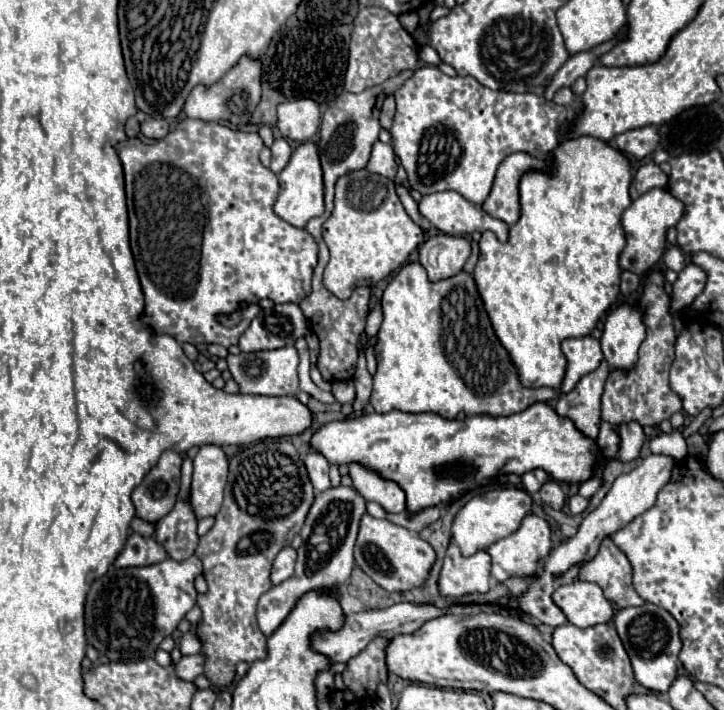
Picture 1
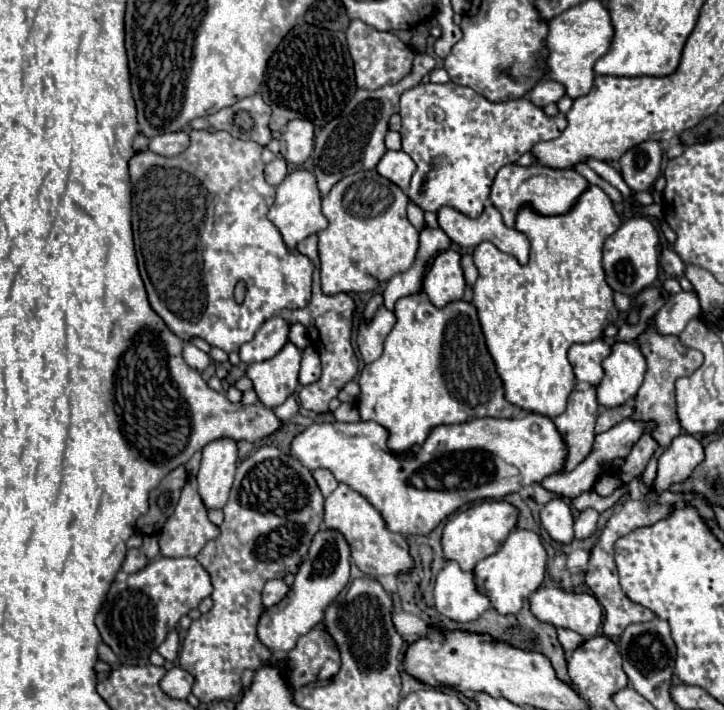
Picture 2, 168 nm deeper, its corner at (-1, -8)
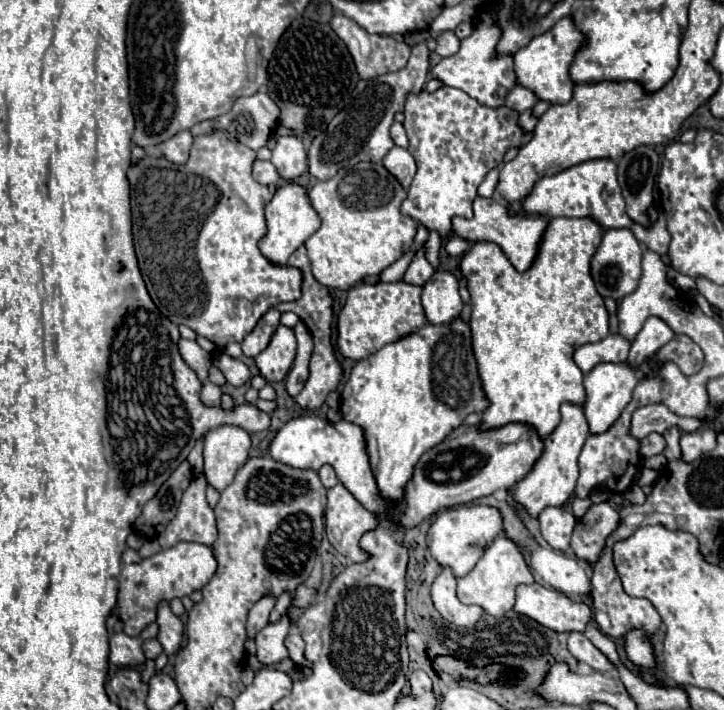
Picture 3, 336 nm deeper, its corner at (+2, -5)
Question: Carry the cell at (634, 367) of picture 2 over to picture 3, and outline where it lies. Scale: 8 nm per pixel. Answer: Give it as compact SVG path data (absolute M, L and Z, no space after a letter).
M627 361L601 363L591 373L585 375L585 391L587 391L587 395L585 395L583 409L585 409L585 417L589 421L589 431L591 433L603 433L613 425L613 421L621 415L625 405L631 401L631 393L633 393L637 383L639 383L637 371Z

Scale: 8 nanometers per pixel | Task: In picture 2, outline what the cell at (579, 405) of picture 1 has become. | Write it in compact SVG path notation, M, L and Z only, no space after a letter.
M590 386L586 392L574 390L568 398L564 416L556 416L554 424L566 442L568 456L562 472L574 470L592 450L594 444L594 422L598 416L596 388Z

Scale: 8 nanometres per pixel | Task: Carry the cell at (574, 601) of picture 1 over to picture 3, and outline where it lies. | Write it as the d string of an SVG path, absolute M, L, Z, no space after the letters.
M539 583L519 585L513 609L553 631L585 631L585 625L591 621L587 603L573 601L565 593Z

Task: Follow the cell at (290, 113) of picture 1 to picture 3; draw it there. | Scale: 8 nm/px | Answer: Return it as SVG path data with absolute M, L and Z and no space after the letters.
M279 137L273 149L271 163L285 181L293 181L307 171L307 151L299 137Z

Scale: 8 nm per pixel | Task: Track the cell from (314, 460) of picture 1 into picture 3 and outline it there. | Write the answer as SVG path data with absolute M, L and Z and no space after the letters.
M323 465L323 467L317 471L317 475L319 475L319 479L321 479L323 487L327 487L327 489L339 483L339 481L337 481L337 477L335 477L335 471L333 471L333 467L331 467L331 465Z

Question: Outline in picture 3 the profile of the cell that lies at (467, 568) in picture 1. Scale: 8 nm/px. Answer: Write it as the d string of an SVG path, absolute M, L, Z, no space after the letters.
M443 569L441 575L433 581L431 587L431 599L435 603L435 609L453 625L469 627L479 621L483 615L483 609L477 605L465 605L457 597L457 577L451 569Z

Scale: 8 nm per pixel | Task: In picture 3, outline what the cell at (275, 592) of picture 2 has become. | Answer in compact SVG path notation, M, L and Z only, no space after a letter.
M265 595L261 597L249 611L249 619L247 619L247 633L249 633L249 641L245 643L247 651L253 653L255 651L255 643L253 643L253 637L259 629L263 629L267 623L269 623L269 613L273 611L273 605L275 605L275 597L273 595Z

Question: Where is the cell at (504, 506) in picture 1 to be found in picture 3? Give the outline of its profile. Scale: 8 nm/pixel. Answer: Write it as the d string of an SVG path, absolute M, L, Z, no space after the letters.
M461 505L437 513L427 533L427 543L431 555L439 561L439 565L451 567L457 577L463 577L475 567L481 553L493 543L499 533L503 533L503 517L499 509L487 505Z

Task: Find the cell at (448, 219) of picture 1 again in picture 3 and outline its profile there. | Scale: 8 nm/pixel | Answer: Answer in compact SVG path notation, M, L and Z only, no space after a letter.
M477 197L473 203L475 215L471 219L455 217L453 223L453 233L461 239L467 241L493 241L497 243L503 253L509 257L511 265L517 271L525 271L531 267L535 255L537 255L537 245L541 241L541 235L547 227L547 219L543 217L523 217L519 211L511 209L505 199L483 199Z

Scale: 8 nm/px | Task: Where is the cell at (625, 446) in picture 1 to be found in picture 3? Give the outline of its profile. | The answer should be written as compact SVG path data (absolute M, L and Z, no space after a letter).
M649 433L649 437L641 439L641 447L639 447L639 455L641 457L653 457L657 453L661 453L665 449L665 439L659 433Z

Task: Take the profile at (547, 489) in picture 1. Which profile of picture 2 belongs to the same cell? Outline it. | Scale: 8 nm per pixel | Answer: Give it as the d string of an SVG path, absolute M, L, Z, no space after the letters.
M550 500L540 512L540 520L552 540L560 544L570 544L574 540L574 518L570 506L564 500Z

